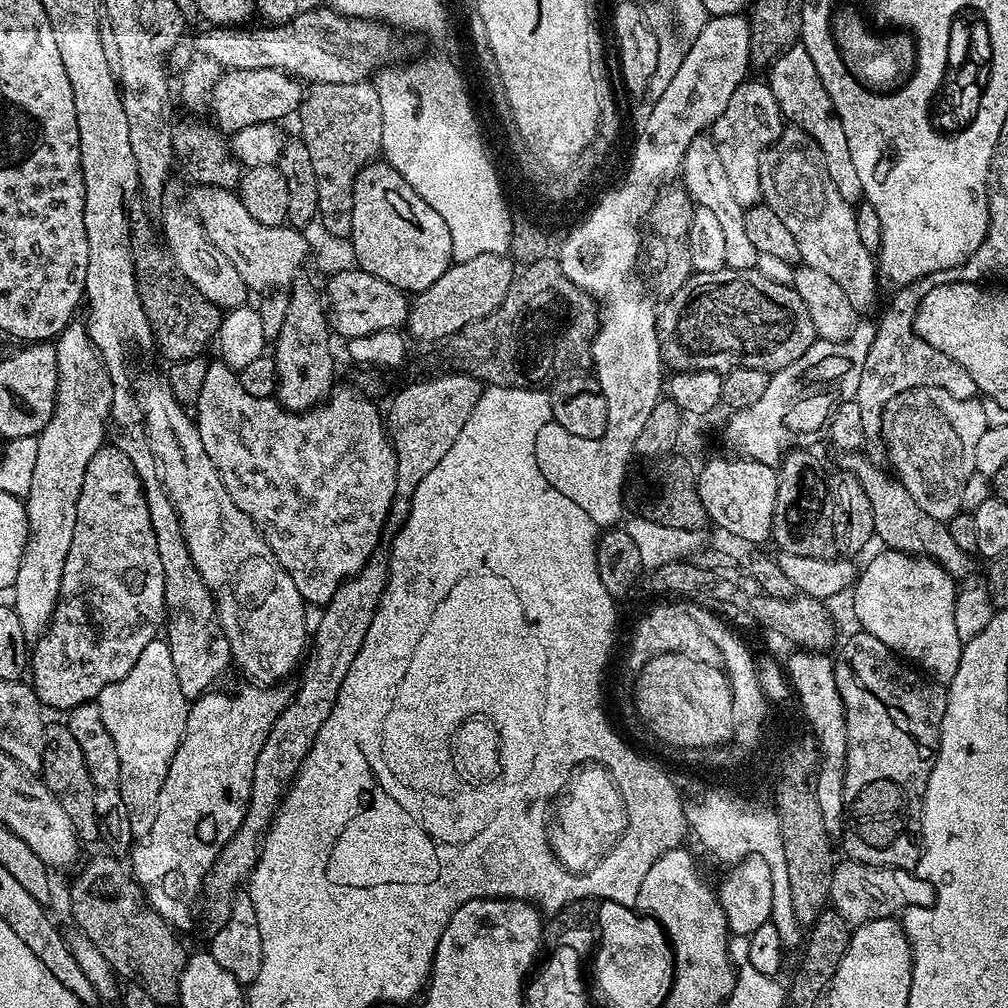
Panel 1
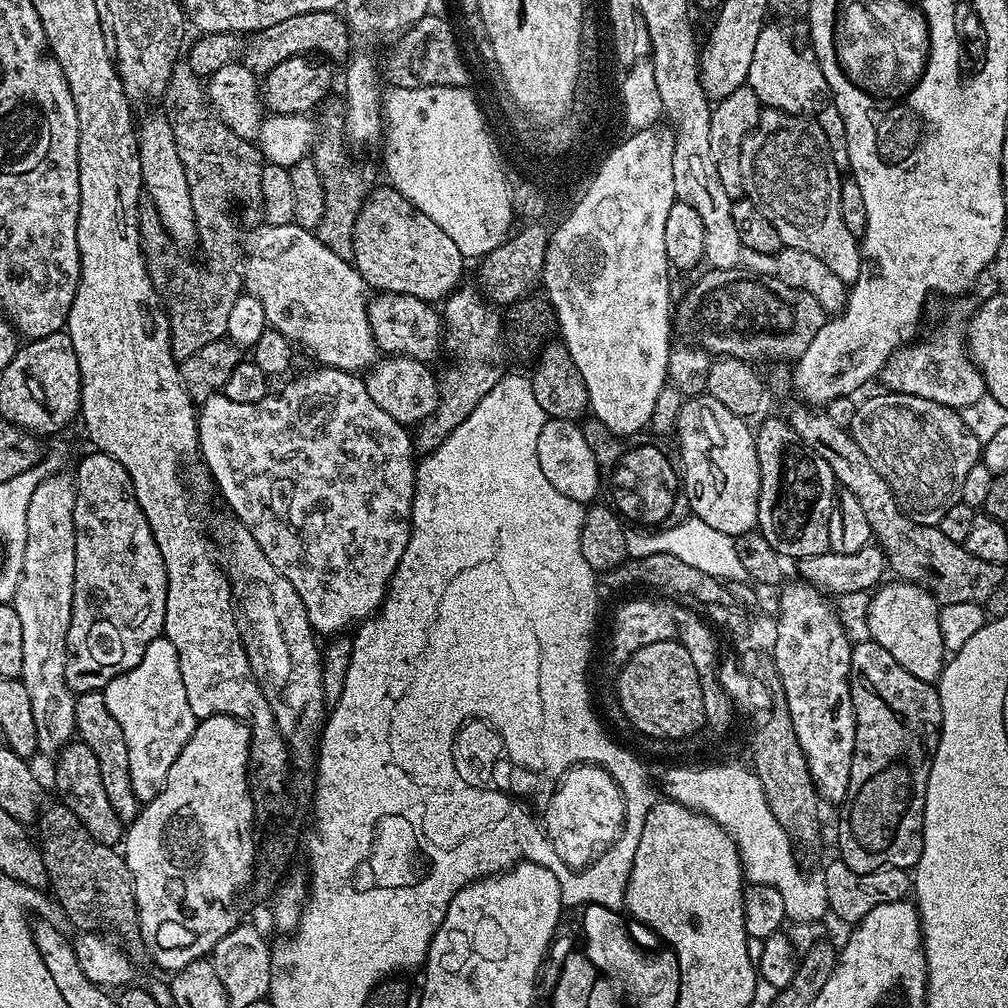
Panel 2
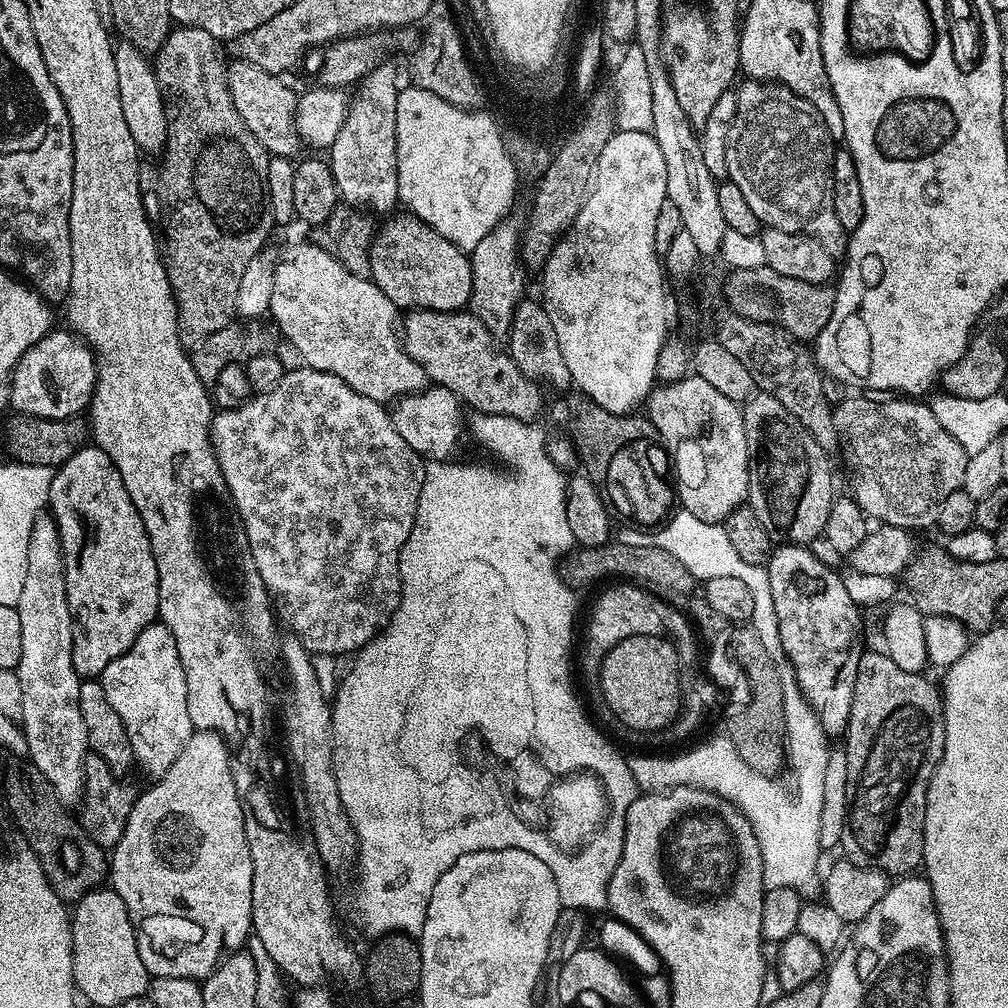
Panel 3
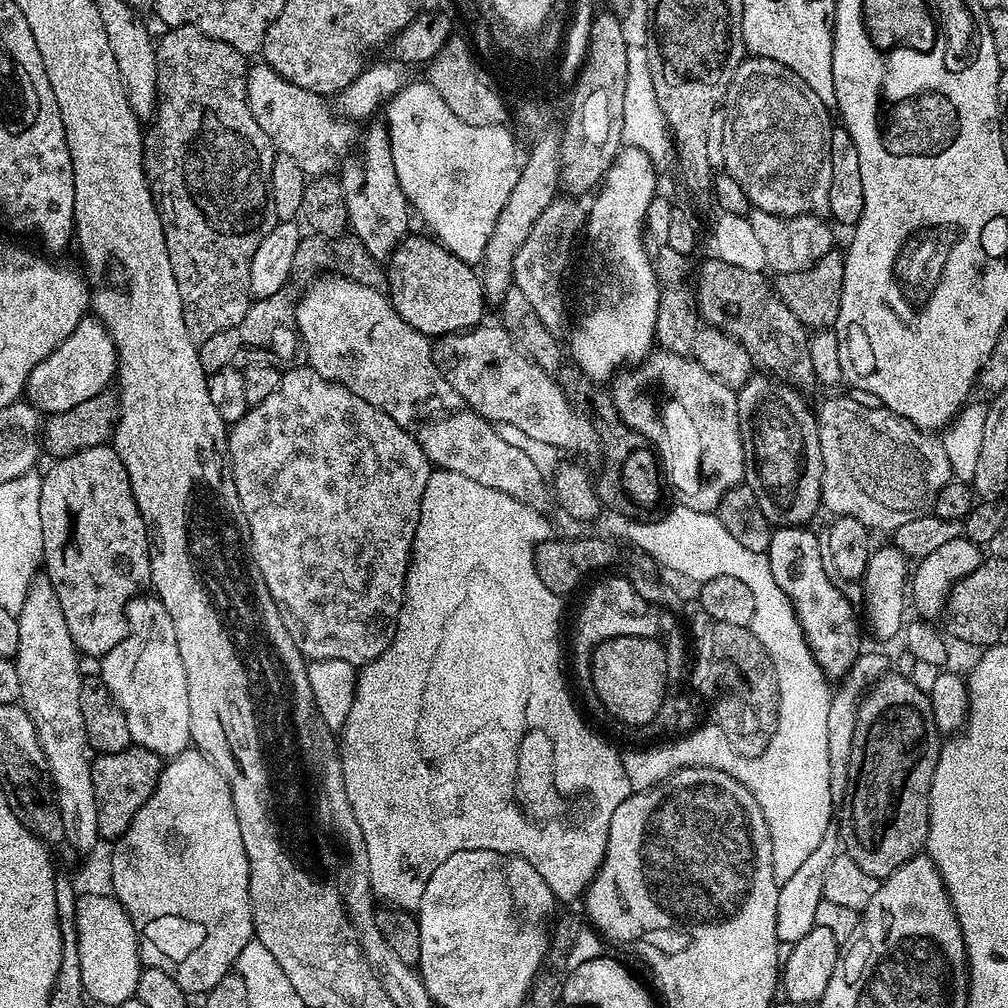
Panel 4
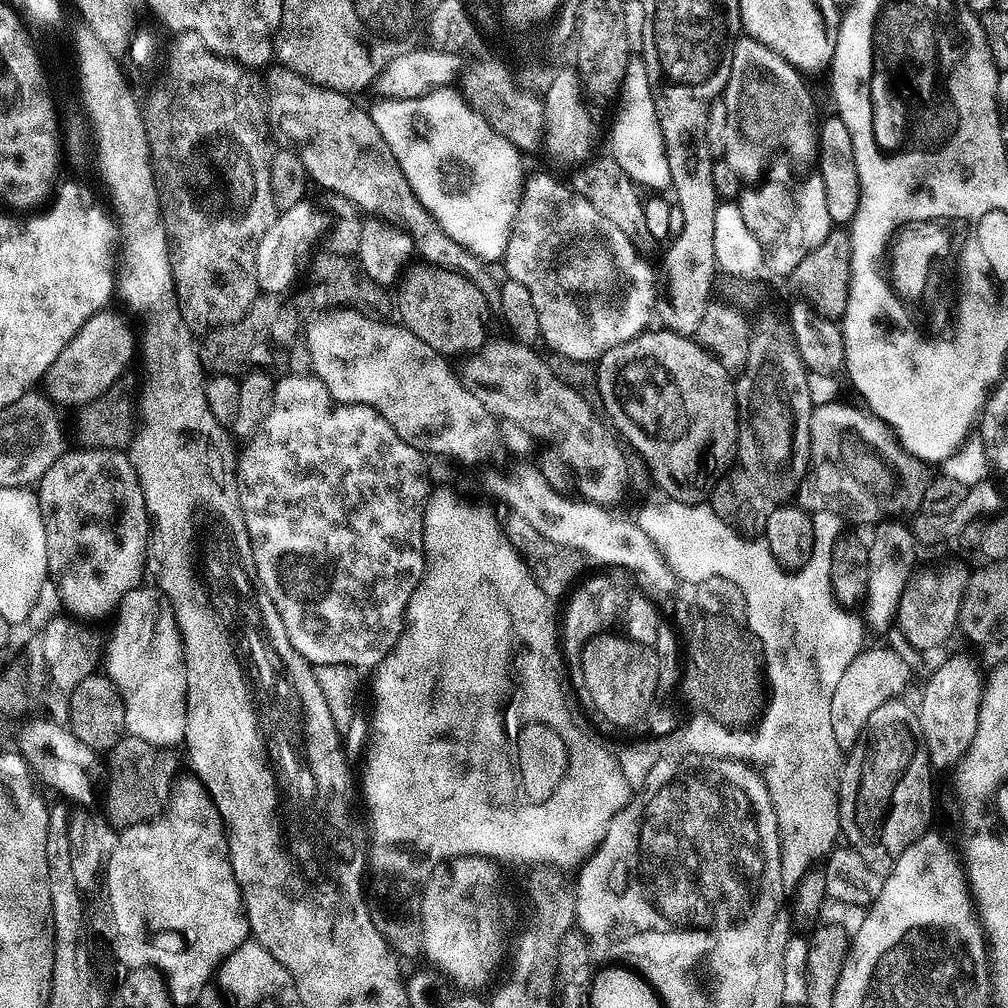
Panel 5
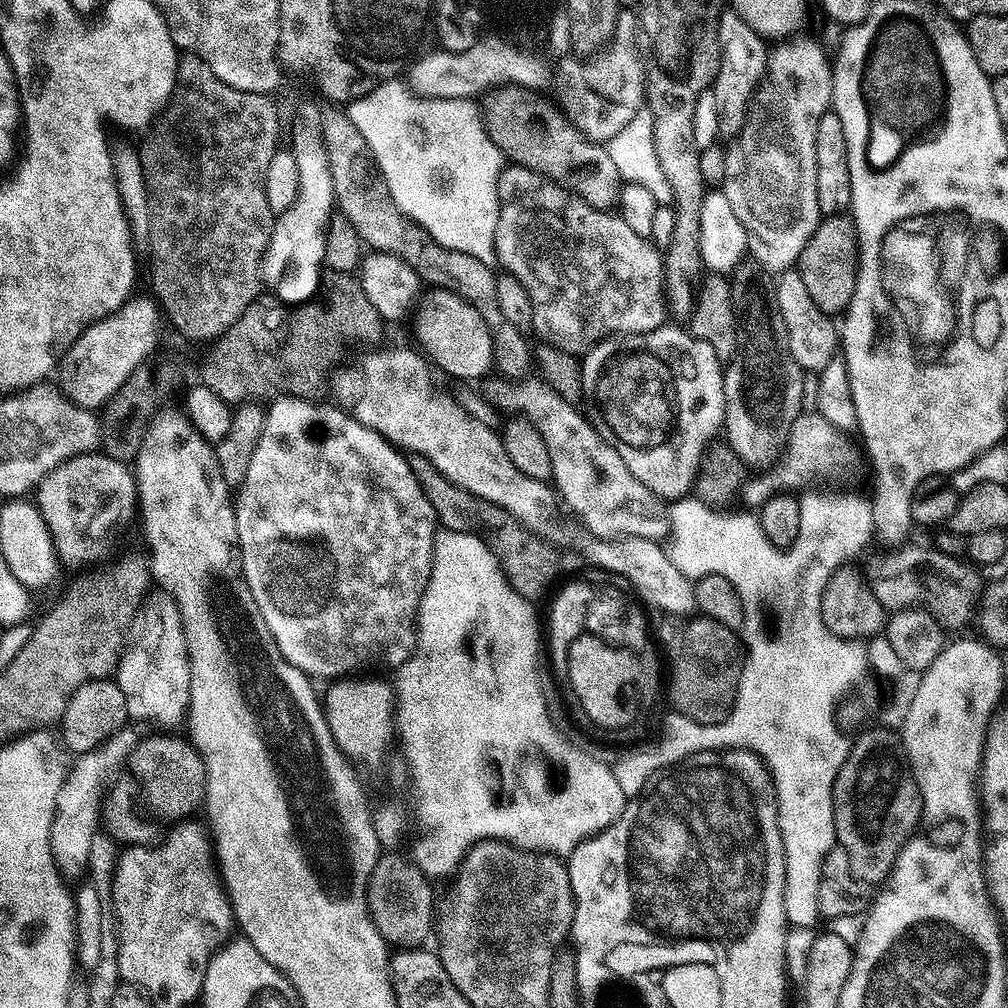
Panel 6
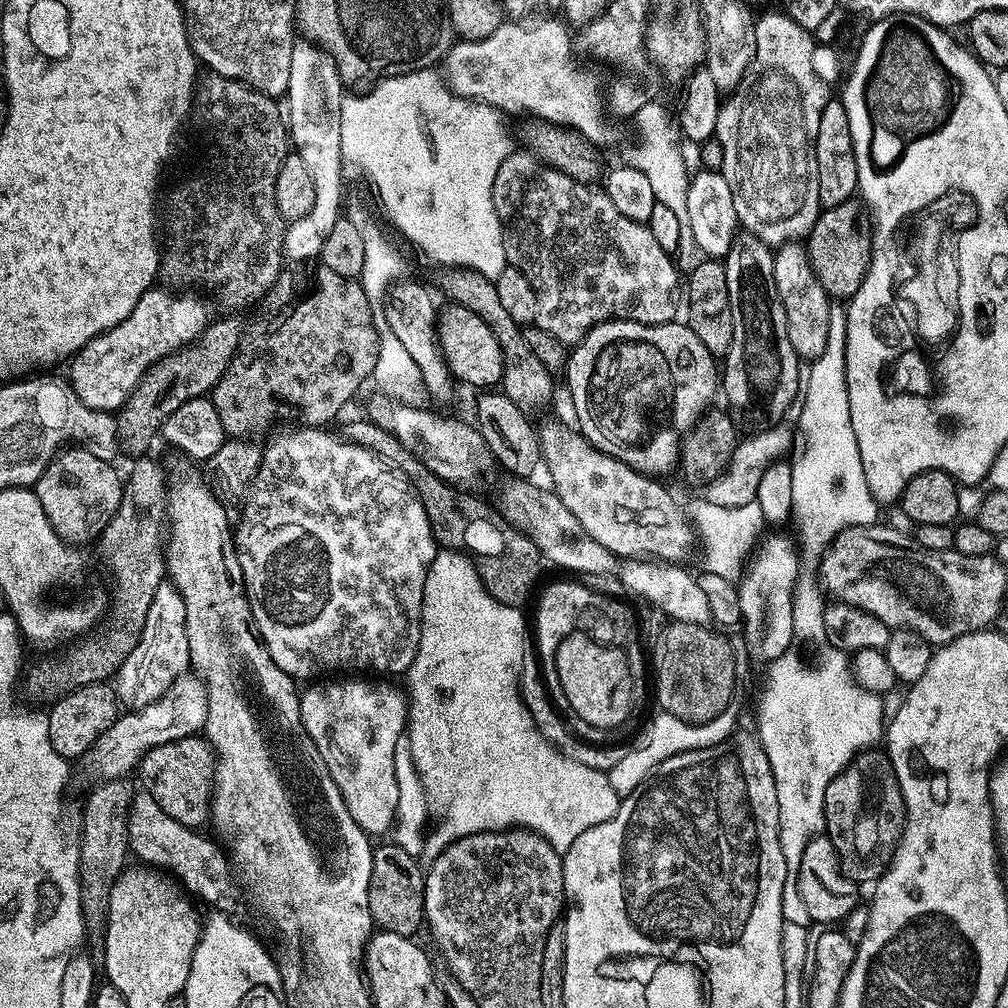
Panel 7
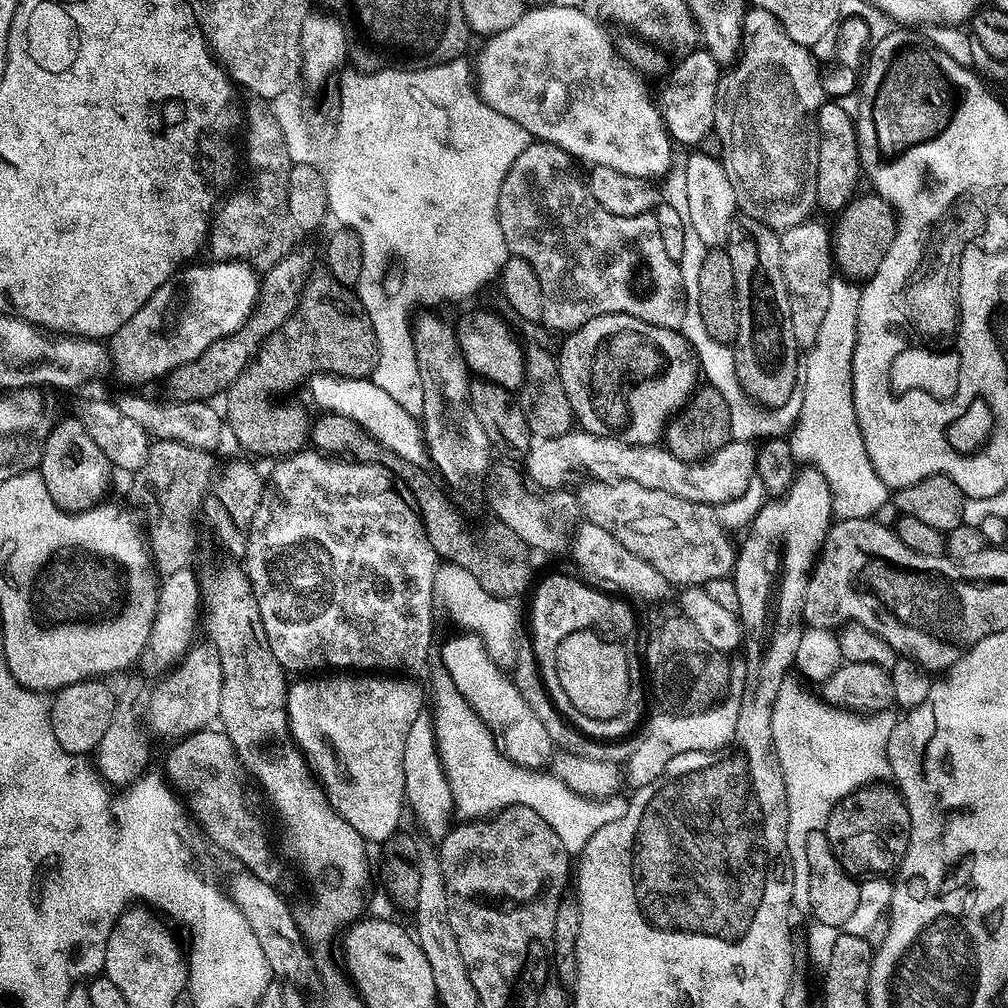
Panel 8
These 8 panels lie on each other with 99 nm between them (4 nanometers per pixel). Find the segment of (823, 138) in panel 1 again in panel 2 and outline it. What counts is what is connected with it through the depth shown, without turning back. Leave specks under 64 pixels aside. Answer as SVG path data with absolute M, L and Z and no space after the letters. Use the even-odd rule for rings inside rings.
M776 18L773 21L773 24L772 21L765 23L764 28L758 34L758 42L754 45L754 59L750 61L747 85L752 88L764 108L777 108L795 116L814 118L816 123L822 126L822 130L830 142L834 162L841 170L847 169L849 162L846 126L842 122L842 114L838 110L832 90L822 74L822 66L818 66L818 58L814 54L812 35L807 23L800 18Z

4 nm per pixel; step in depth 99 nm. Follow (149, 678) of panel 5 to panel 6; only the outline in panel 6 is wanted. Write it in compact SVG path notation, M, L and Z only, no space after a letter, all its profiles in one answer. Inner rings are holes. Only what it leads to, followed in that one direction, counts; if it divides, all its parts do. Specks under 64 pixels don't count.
M161 595L161 600L145 603L138 616L140 637L131 641L130 647L121 655L114 673L116 684L122 690L129 717L135 720L158 720L162 724L176 724L185 719L188 697L192 691L191 667L188 664L187 646L183 636L183 624L171 596Z

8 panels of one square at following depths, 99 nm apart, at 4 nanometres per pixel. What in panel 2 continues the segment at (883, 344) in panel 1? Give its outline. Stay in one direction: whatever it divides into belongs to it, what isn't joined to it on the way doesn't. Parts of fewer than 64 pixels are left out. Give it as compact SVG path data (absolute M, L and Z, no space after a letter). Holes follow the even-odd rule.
M953 299L946 308L946 318L939 326L936 336L916 344L909 343L887 360L879 379L887 391L913 393L916 397L936 401L947 408L962 411L976 404L986 395L987 388L980 368L967 353L968 321L979 308L977 301Z

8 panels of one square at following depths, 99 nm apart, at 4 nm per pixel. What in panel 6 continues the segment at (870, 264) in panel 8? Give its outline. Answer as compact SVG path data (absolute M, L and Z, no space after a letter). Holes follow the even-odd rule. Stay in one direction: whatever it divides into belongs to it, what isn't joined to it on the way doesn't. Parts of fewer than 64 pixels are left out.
M848 214L823 217L810 242L806 242L798 261L798 269L811 298L820 310L829 314L843 313L854 298L859 246L856 221Z

